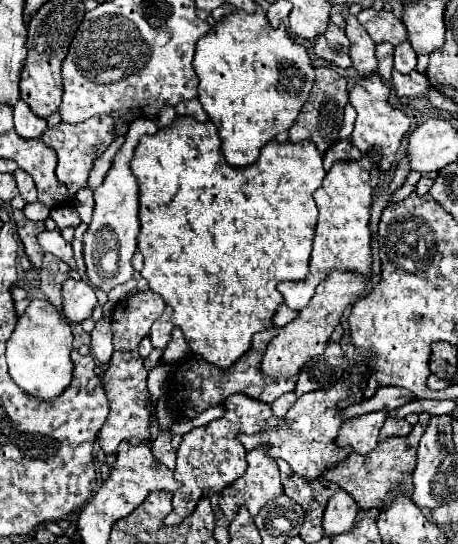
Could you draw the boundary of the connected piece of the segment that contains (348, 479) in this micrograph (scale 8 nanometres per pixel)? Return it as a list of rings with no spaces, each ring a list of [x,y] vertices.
[[[419,413],[419,423],[413,427],[413,431],[407,437],[387,437],[385,441],[381,441],[369,455],[359,455],[359,453],[351,453],[347,457],[347,461],[343,461],[343,465],[337,465],[335,469],[327,469],[325,479],[337,483],[343,491],[347,491],[351,497],[355,497],[357,505],[361,509],[381,509],[389,491],[399,491],[405,487],[407,479],[411,477],[415,463],[417,463],[417,445],[421,435],[425,433],[429,419],[433,415],[429,413]]]

